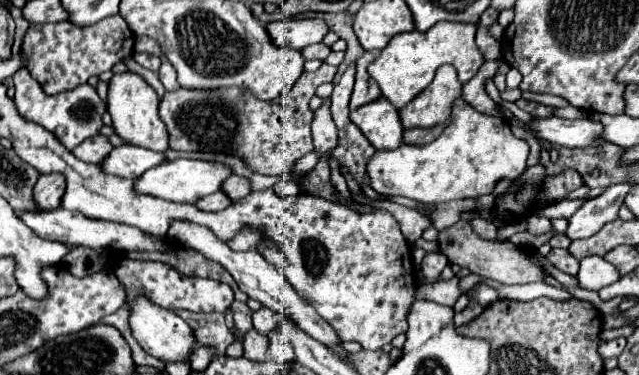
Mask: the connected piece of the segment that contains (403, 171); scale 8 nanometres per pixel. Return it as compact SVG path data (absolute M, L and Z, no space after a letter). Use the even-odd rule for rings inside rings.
M463 98L453 108L453 122L431 144L401 144L397 150L377 150L367 164L369 184L381 196L405 196L423 204L479 198L491 194L499 180L517 178L525 170L529 144L515 138L505 120L487 116Z

